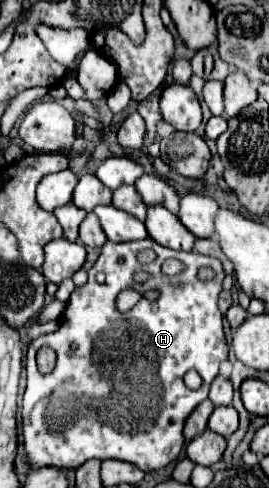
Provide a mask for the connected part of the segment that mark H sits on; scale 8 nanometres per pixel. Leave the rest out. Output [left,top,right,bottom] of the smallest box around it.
[22,238,228,472]

